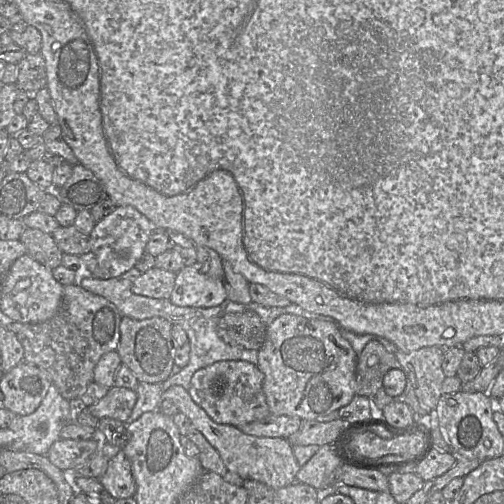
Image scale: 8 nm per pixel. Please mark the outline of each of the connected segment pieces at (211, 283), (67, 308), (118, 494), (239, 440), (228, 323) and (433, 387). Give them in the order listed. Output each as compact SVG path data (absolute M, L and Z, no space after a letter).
M198 265L176 273L169 301L180 307L215 308L228 301L222 280L206 276Z
M74 284L64 286L60 307L51 319L39 324L12 322L5 328L20 342L23 361L40 368L65 399L75 402L93 382L93 370L100 358L116 351L121 319L107 299Z
M122 450L108 461L99 481L116 500L134 497L136 492L131 465Z
M172 386L162 392L162 399L171 400L213 447L226 468L242 479L253 479L264 483L273 490L296 482L300 466L294 456L293 446L283 438L254 437L242 433L231 425L215 423L206 412L193 402L187 390Z
M256 312L229 314L220 319L216 332L231 347L258 351L264 344L267 326Z
M424 347L410 353L398 351L396 358L408 376L419 403L423 408L435 411L442 396L446 378L442 363L444 348Z

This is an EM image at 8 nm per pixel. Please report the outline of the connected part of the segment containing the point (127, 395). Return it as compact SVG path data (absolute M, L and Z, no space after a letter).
M111 387L106 395L97 403L88 407L88 411L98 419L111 418L125 422L136 403L137 394L134 389Z

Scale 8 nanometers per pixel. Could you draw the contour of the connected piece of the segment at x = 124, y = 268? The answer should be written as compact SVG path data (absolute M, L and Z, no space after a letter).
M119 206L115 211L97 223L90 236L90 252L97 260L92 277L99 280L119 278L135 267L146 252L146 245L152 232L157 229L144 215L131 206Z

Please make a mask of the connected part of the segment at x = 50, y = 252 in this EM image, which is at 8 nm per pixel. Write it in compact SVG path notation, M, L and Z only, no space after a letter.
M25 228L20 242L26 248L26 254L49 269L61 266L63 253L55 243L52 235L38 229Z

